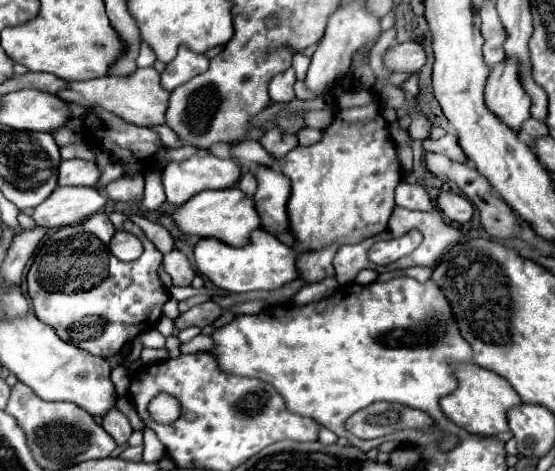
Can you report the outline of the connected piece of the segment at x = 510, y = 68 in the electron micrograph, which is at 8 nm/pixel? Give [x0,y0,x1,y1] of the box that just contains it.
[486,59,530,131]

